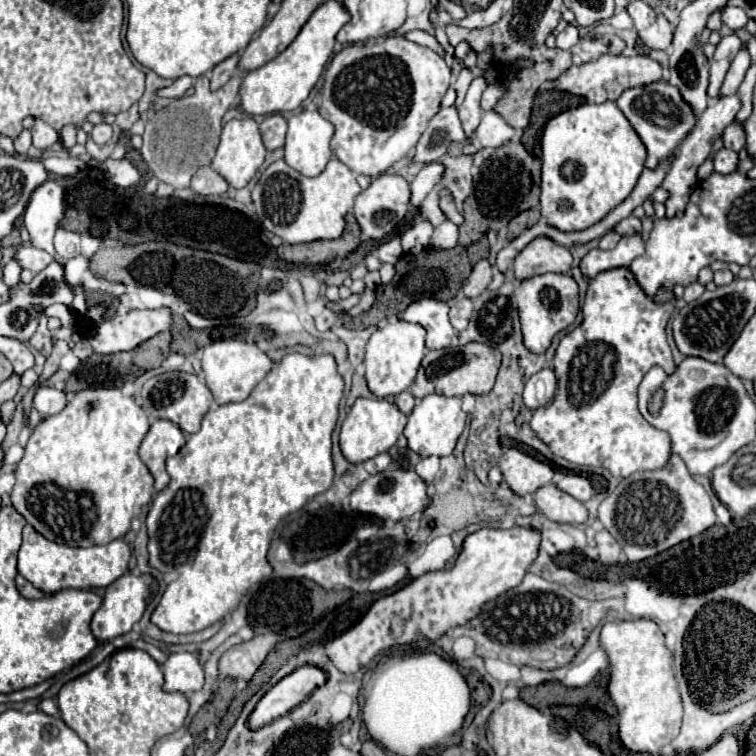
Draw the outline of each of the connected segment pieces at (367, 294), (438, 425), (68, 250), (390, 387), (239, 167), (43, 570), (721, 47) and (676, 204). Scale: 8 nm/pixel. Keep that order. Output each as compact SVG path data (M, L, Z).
M367 288L360 297L358 304L351 309L351 313L349 313L347 317L353 318L369 310L373 303L375 302L375 299L376 299L375 291Z
M435 393L427 395L415 405L407 421L405 437L409 441L409 449L421 457L429 457L429 455L445 457L455 449L457 439L465 429L465 423L467 423L467 415L461 409L461 397L445 397Z
M59 229L55 233L55 251L63 259L75 257L79 253L79 233L73 233L73 231L67 231L67 229Z
M399 319L377 329L369 337L365 347L365 367L367 367L365 379L371 393L377 397L387 397L387 395L399 395L401 391L409 389L425 353L427 353L425 329L421 325L413 325Z
M251 117L231 119L223 127L221 141L219 141L219 147L217 147L217 153L215 153L215 159L213 159L211 167L217 173L221 173L221 177L225 177L225 181L231 187L241 189L255 177L255 173L259 171L259 167L265 161L265 155L267 155L267 149L265 149L263 141L261 141L261 133L259 133L257 121L251 119Z
M31 525L23 529L23 545L19 549L19 573L31 581L43 593L57 593L63 589L105 589L115 579L127 573L131 549L123 539L115 539L107 545L93 547L69 547L45 539Z
M729 33L725 37L721 37L713 61L711 61L711 73L709 73L709 97L717 97L719 95L719 87L725 79L725 73L729 69L731 59L737 55L741 47L741 39L737 37L737 33Z
M739 95L713 99L709 103L709 107L705 109L705 113L699 117L699 121L693 127L693 131L685 137L685 141L681 143L681 147L679 147L679 151L675 155L675 161L673 161L673 165L671 165L671 169L669 169L667 177L665 177L665 185L663 185L671 193L671 197L665 203L667 205L667 217L673 217L677 211L685 211L685 205L689 201L689 195L691 195L691 191L697 185L697 169L699 169L699 165L709 157L713 143L721 137L723 129L735 119L735 115L737 115L739 109L741 109Z

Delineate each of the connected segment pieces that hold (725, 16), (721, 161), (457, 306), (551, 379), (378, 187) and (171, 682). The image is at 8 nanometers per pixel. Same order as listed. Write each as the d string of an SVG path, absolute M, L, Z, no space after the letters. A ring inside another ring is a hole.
M725 7L721 11L721 19L723 23L731 29L731 31L737 31L741 27L745 27L747 23L747 13L741 9L741 7Z
M721 149L721 151L715 155L715 163L713 163L713 165L715 165L715 171L717 171L717 173L727 175L727 173L737 171L739 157L737 157L737 153L731 151L731 149Z
M457 291L457 295L453 299L447 301L449 303L449 319L451 319L451 325L457 329L457 331L463 331L467 325L469 325L469 319L471 319L471 313L473 313L473 301L469 297L465 297L461 291Z
M545 367L541 371L537 371L525 385L523 391L523 403L529 409L537 409L541 405L545 405L553 393L555 393L555 373L551 367Z
M383 173L371 181L371 185L357 195L355 199L355 219L361 225L361 237L363 239L383 239L387 233L391 233L399 221L405 217L409 209L409 199L411 199L411 189L409 181L397 173Z
M171 653L169 659L163 663L165 673L165 691L181 691L191 693L203 687L205 675L199 659L193 653Z

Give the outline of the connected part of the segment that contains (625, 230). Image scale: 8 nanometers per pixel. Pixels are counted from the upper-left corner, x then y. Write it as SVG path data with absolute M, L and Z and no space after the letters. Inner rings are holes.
M631 215L631 217L627 217L625 221L621 221L621 223L615 227L615 231L617 231L619 235L639 235L639 233L641 233L641 219L637 219L635 215Z

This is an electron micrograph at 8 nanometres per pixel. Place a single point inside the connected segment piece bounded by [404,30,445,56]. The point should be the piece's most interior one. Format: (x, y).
(422, 38)

